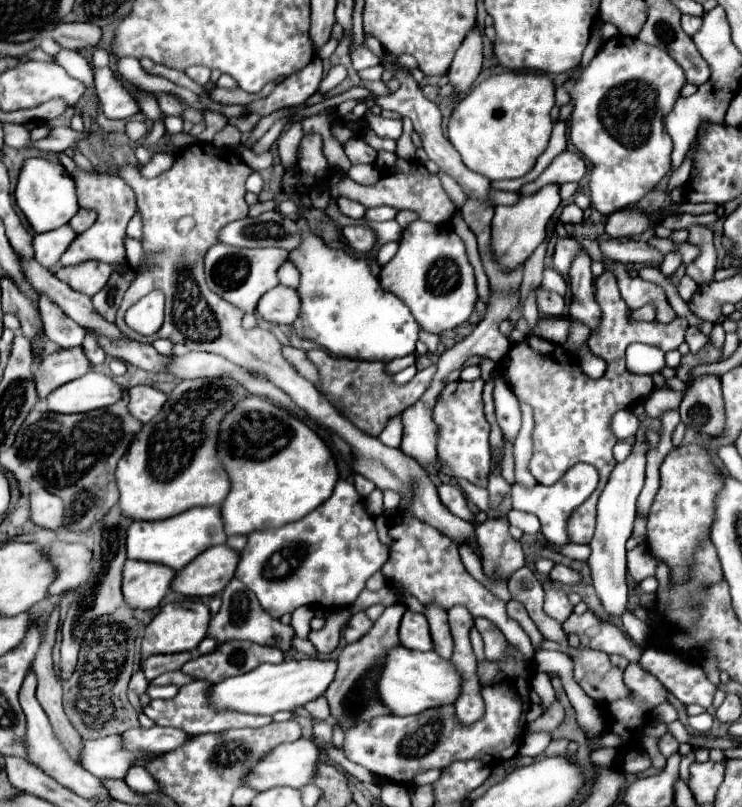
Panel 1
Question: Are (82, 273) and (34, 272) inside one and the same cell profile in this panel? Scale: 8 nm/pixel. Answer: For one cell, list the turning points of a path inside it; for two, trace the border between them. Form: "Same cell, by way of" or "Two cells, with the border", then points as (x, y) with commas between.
Two cells, with the border (52, 269), (53, 274), (65, 282), (65, 284), (68, 284), (73, 290), (92, 297)

